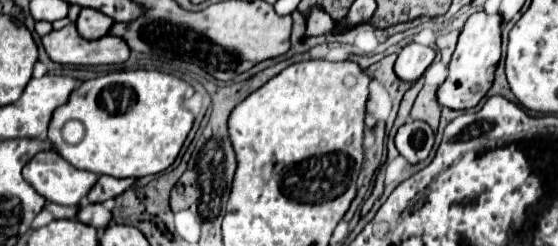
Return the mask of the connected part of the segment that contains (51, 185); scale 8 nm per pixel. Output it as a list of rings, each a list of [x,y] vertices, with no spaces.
[[[54,150],[38,152],[22,170],[24,180],[48,202],[78,206],[98,180],[96,174],[70,166]]]

